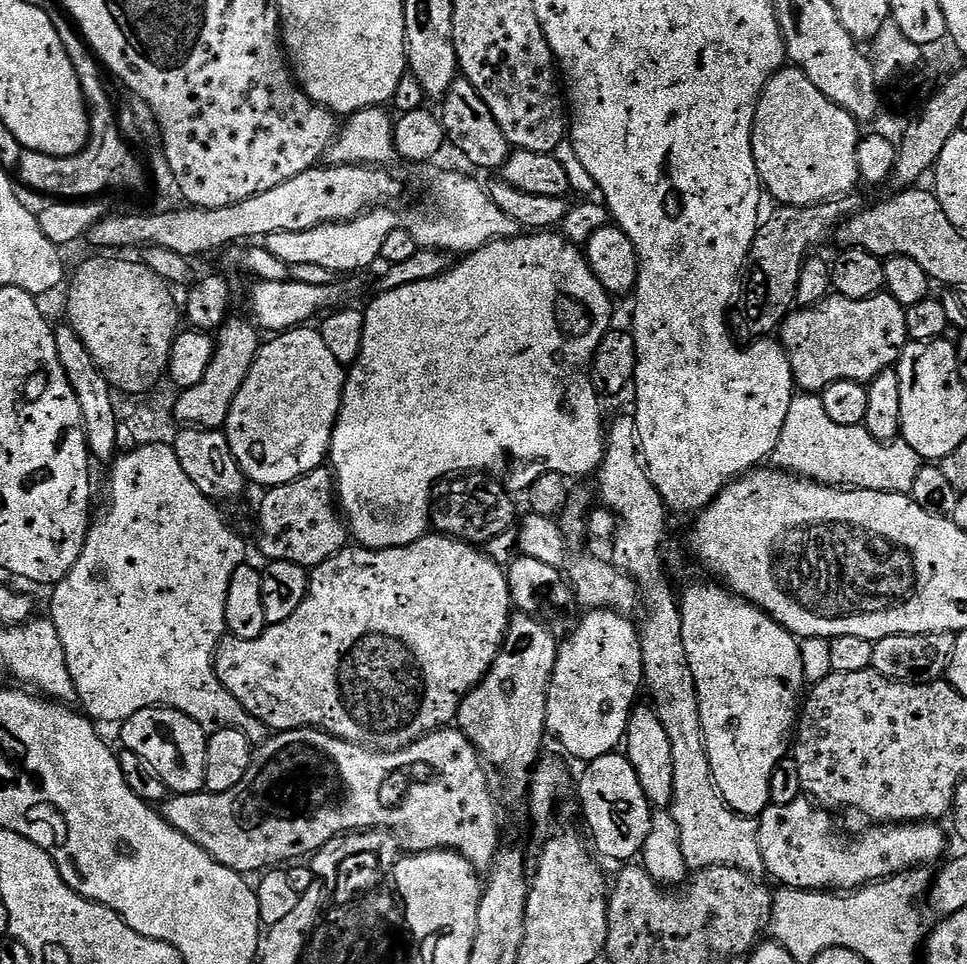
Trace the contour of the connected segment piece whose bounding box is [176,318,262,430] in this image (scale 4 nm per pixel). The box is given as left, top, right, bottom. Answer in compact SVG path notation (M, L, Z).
M225 319L215 333L212 361L210 366L206 366L206 374L202 374L198 386L185 388L176 397L176 419L181 425L190 428L223 429L228 410L242 382L246 382L250 366L254 366L254 358L262 343L261 333L255 323L247 319L246 321L232 319Z

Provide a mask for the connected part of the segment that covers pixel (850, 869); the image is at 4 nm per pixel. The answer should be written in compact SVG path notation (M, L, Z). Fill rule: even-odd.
M801 798L789 804L768 805L759 817L760 829L756 837L762 850L764 872L785 888L803 888L806 892L825 890L855 890L877 880L886 880L898 872L906 872L921 866L930 866L944 852L944 832L936 822L913 822L911 824L886 824L872 826L869 832L861 834L857 840L844 841L836 833L833 813L817 806L811 799Z

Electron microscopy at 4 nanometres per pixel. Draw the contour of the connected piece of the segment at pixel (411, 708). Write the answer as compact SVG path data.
M426 534L418 542L410 542L401 548L361 548L359 546L346 546L338 555L330 557L326 562L322 562L318 567L311 569L306 598L302 598L302 606L298 606L298 610L294 610L294 614L290 614L290 618L286 618L277 624L269 624L264 629L264 632L253 640L240 640L237 636L231 634L225 635L224 639L220 641L220 645L216 648L216 655L214 657L216 661L216 677L222 682L222 686L226 686L226 690L230 690L230 694L234 694L237 702L250 715L258 718L258 722L262 722L265 729L271 730L273 733L289 732L295 728L318 728L321 732L329 732L332 736L342 738L351 744L362 744L365 748L382 752L393 752L399 748L406 747L408 744L412 744L415 740L419 740L427 732L435 732L445 726L451 725L455 721L456 711L460 708L461 700L487 674L490 666L494 662L494 658L500 652L500 647L504 644L504 635L508 629L508 622L513 612L514 609L512 607L512 599L510 598L510 590L507 586L505 569L499 564L495 564L484 550L465 540L459 540L452 536Z

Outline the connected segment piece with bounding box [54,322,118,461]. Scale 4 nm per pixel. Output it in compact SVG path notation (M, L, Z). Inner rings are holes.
M64 322L55 329L54 346L58 346L58 362L62 362L62 370L66 370L66 378L78 398L78 406L82 412L82 422L84 423L84 437L88 440L88 451L95 459L97 456L100 460L109 459L108 461L111 461L118 452L116 449L118 425L112 405L113 389L94 362L90 350L86 350L82 338L78 338L78 334L73 330L71 324Z

